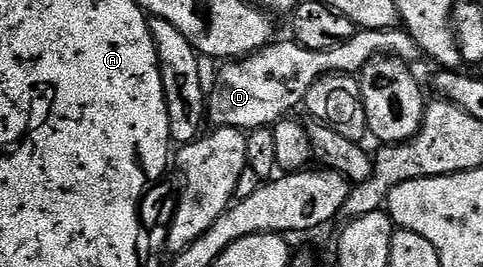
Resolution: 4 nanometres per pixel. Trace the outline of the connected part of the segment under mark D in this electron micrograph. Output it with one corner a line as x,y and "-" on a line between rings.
405,29
388,31
355,30
352,37
335,42
333,47
317,51
304,49
297,41
275,41
237,61
230,61
218,75
214,91
208,95
208,119
214,127
237,127
244,132
257,127
273,127
279,119
289,116
293,107
303,106
308,89
326,75
357,76
370,59
390,55
411,65
423,58
422,50

